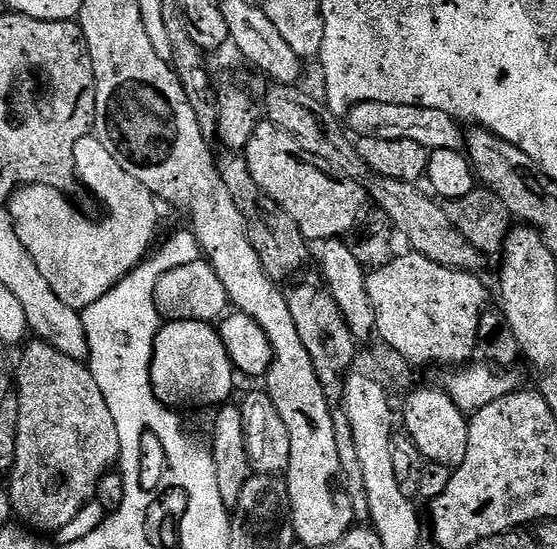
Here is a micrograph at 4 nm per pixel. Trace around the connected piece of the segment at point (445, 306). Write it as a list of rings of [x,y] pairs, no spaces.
[[[411,250],[405,253],[405,256],[393,255],[389,264],[367,273],[379,339],[402,354],[413,366],[467,365],[477,355],[480,316],[489,307],[488,292],[479,280],[481,277],[438,266],[438,262],[430,262],[430,258],[422,258]]]

